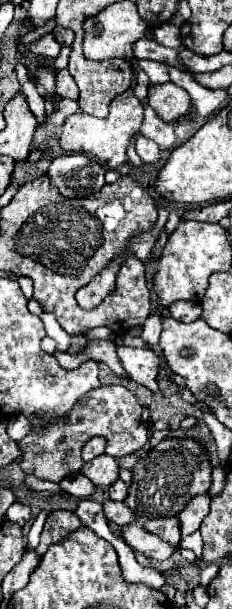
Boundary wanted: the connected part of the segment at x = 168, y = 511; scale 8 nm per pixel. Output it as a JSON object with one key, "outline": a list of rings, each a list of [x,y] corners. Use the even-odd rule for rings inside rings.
{"outline":[[[163,439],[157,447],[147,451],[143,455],[143,459],[135,465],[135,469],[133,469],[133,485],[129,487],[129,495],[127,495],[125,503],[131,509],[135,509],[135,513],[139,513],[139,519],[173,517],[187,505],[187,501],[191,497],[195,497],[199,493],[207,493],[209,487],[211,487],[211,463],[207,459],[205,449],[193,439]]]}

